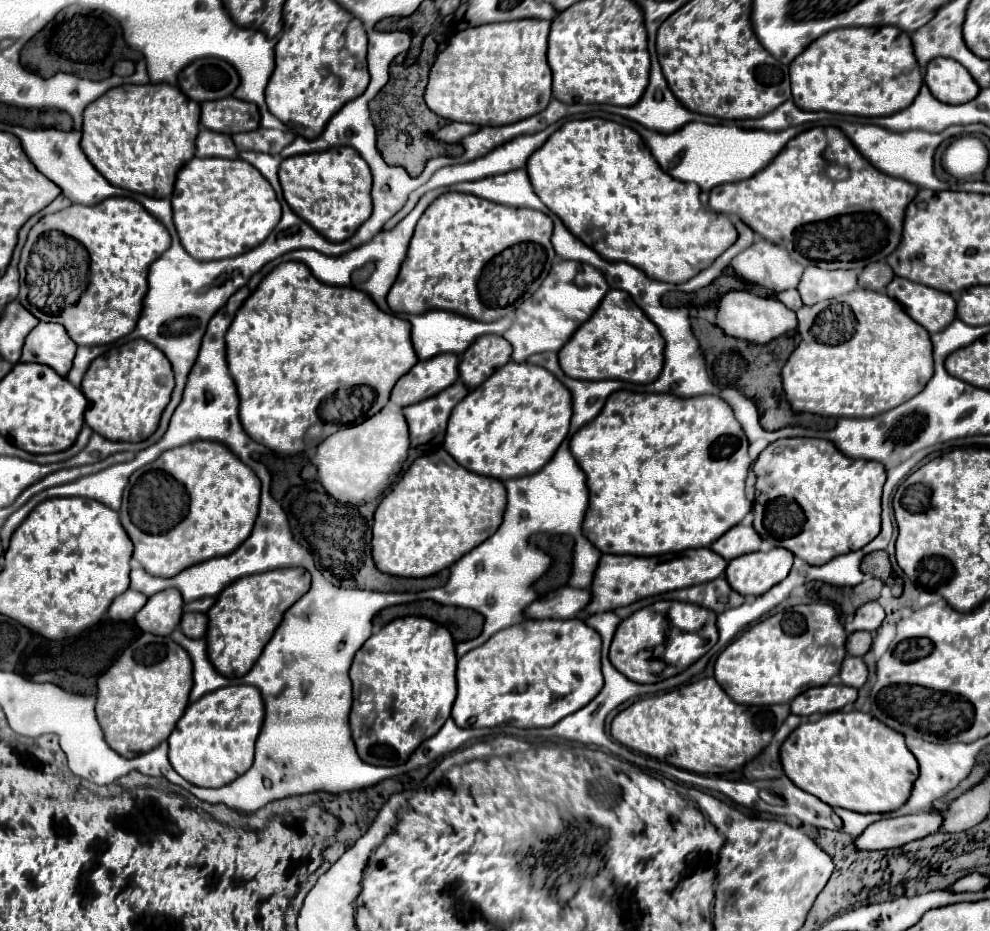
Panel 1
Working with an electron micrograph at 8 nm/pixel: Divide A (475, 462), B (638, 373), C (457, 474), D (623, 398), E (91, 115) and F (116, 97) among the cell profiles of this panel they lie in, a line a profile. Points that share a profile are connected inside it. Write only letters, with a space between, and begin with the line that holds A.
A
B
C
D
E F

